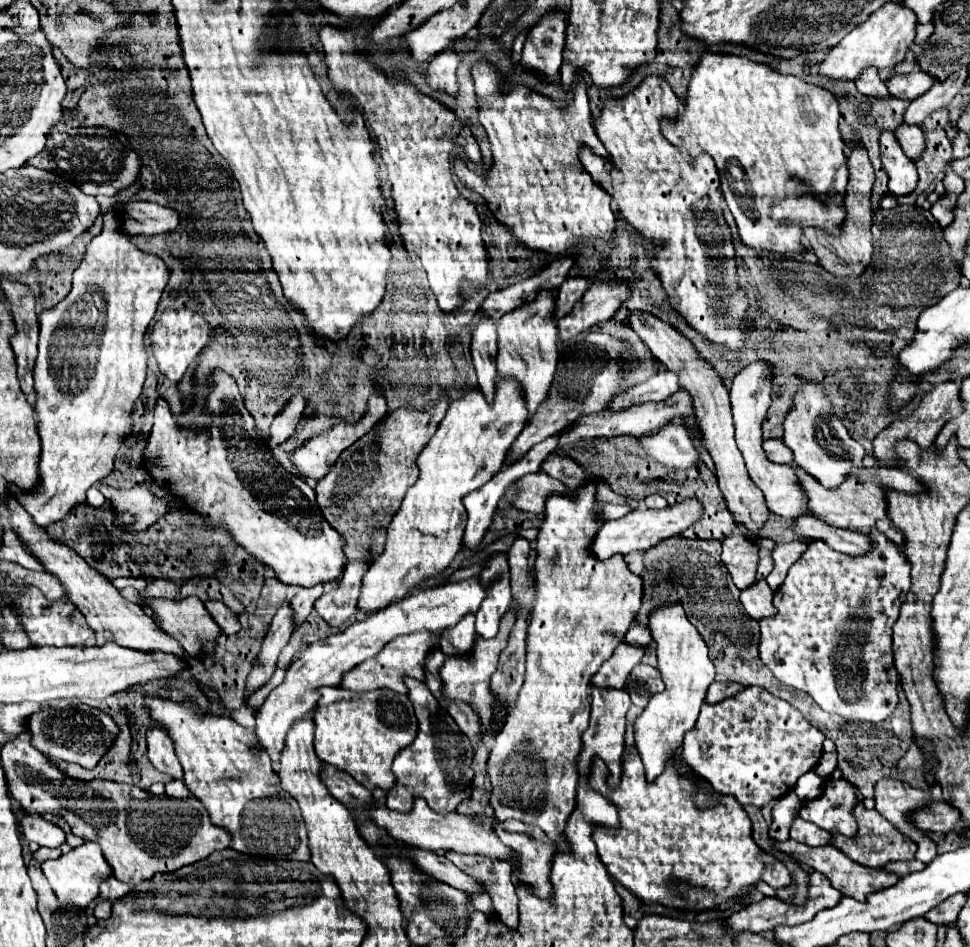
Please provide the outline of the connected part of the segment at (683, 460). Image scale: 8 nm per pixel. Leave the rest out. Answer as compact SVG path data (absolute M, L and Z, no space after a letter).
M667 424L661 432L653 436L643 436L639 440L655 460L673 470L693 468L701 460L683 424Z

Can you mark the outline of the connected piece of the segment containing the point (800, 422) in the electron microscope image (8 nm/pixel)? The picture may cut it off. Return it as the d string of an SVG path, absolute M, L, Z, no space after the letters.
M813 382L805 384L797 394L795 408L785 418L783 442L793 452L793 464L831 490L841 486L853 468L861 468L865 458L865 448L849 436L841 420L831 416L829 400L823 396L821 386Z

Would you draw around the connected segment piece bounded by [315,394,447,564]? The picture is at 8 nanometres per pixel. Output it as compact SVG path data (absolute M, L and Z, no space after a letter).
M445 394L425 412L407 408L393 412L391 416L387 416L387 420L379 424L379 436L365 434L363 438L359 438L359 442L355 442L341 454L339 462L331 466L327 476L317 482L317 504L325 520L347 540L345 554L349 560L361 560L365 564L371 564L383 552L385 530L395 510L399 510L403 494L417 482L419 470L415 458L435 434L445 412Z

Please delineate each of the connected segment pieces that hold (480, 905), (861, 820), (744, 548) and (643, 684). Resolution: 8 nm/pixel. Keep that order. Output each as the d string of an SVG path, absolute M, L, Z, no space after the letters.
M477 894L477 896L471 896L473 898L473 906L475 906L475 910L479 910L479 912L493 912L493 902L491 902L491 898L487 896L487 894Z
M861 802L855 806L855 822L859 826L859 834L855 838L847 838L841 834L831 834L831 844L843 850L849 858L863 866L885 866L895 860L911 860L915 858L915 842L907 838L907 834L895 830L891 822L887 822L883 816L879 816L875 810L867 810Z
M735 532L723 540L721 560L739 590L745 590L755 582L759 550L743 534Z
M640 663L627 678L625 690L631 696L631 702L639 708L645 708L649 698L665 688L659 670L653 666Z

